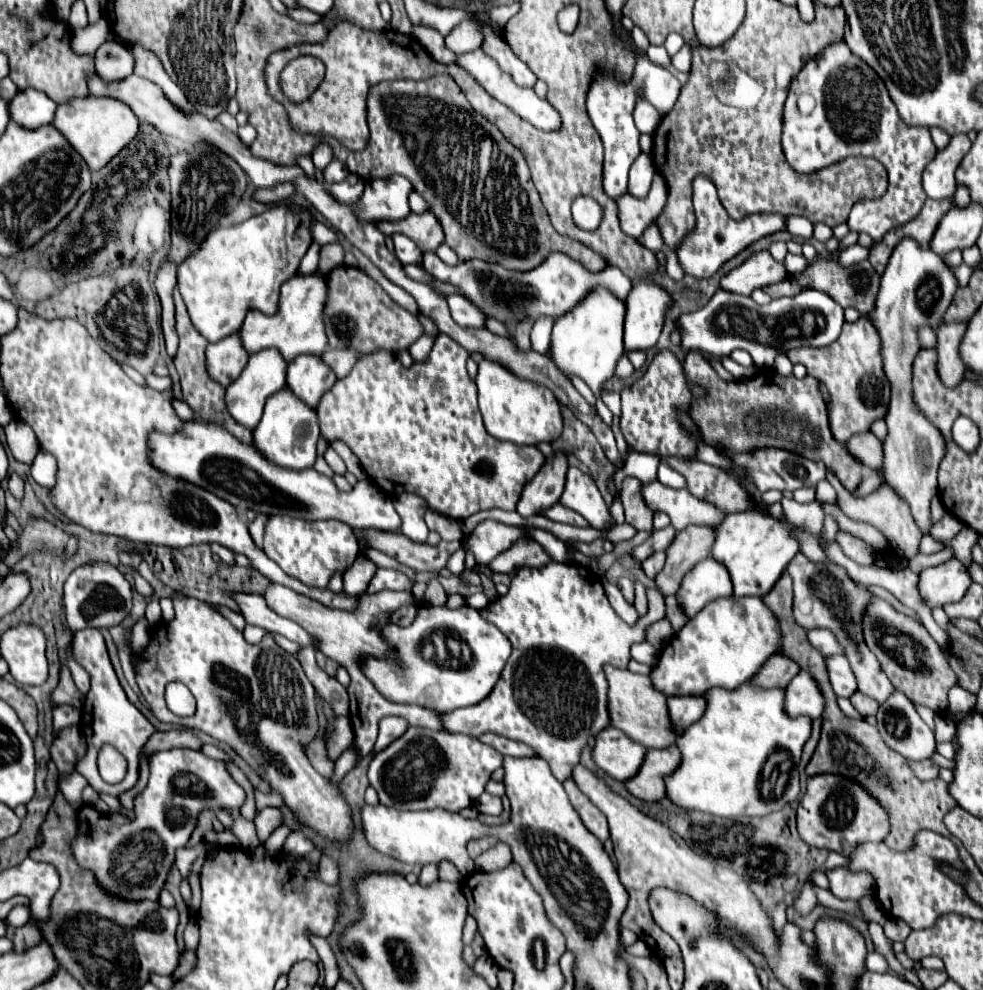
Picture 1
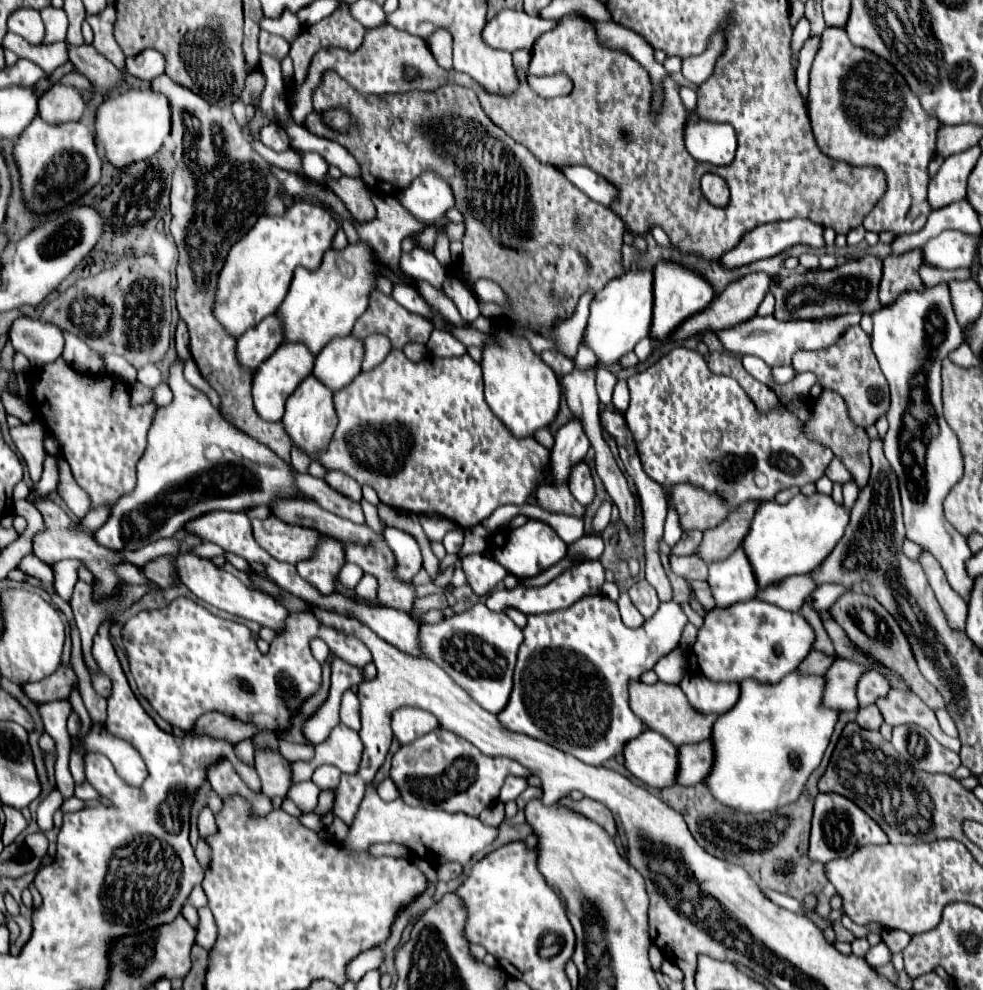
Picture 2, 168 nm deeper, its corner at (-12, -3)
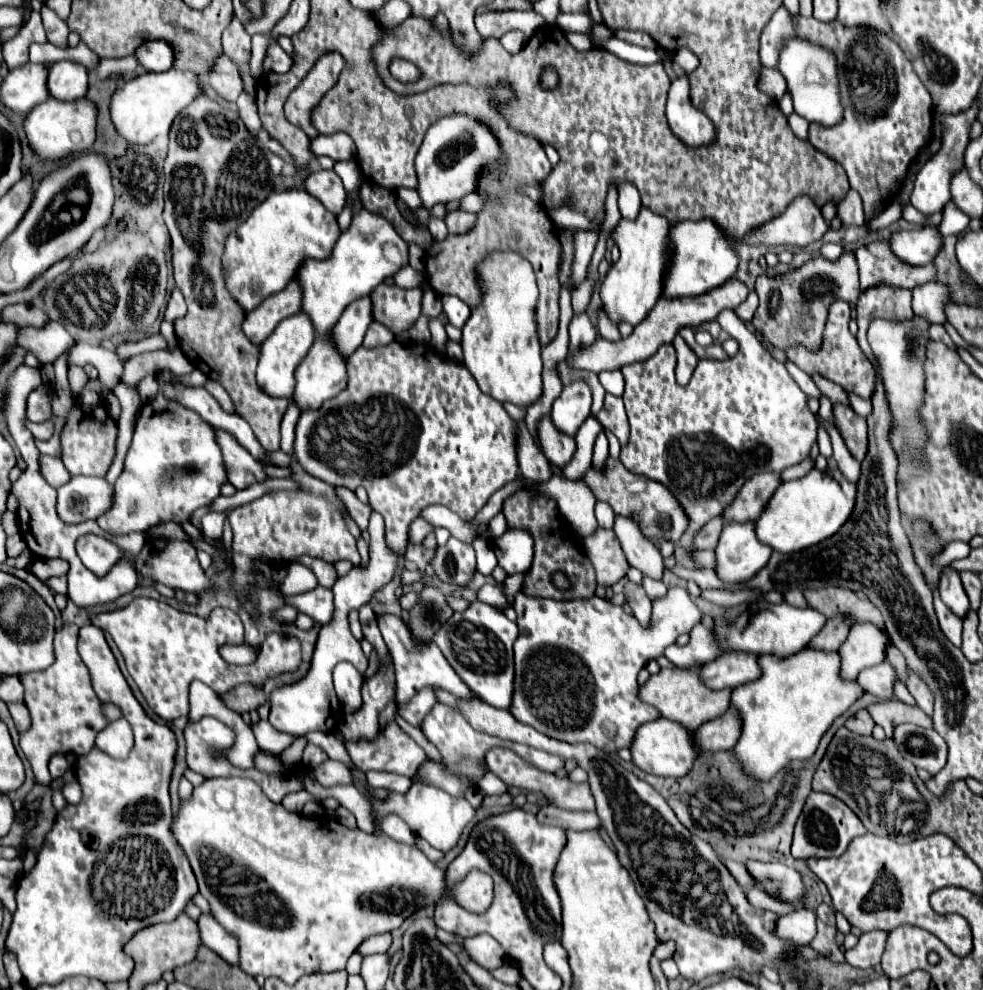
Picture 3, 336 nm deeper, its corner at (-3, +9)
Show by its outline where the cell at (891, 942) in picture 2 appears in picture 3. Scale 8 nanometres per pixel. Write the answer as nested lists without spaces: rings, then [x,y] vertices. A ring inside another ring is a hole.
[[[874,930],[868,934],[862,934],[858,944],[852,950],[846,950],[846,962],[854,968],[874,968],[878,966],[884,946],[886,946],[886,932]]]

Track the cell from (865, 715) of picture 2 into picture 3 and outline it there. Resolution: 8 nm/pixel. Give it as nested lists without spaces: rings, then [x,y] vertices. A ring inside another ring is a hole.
[[[858,710],[854,716],[850,716],[846,720],[846,728],[850,732],[862,734],[862,736],[870,736],[872,728],[874,728],[874,720],[868,716],[868,710]]]

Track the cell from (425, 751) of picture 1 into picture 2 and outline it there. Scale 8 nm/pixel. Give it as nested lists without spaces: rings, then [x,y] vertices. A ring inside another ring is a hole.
[[[435,728],[427,736],[401,746],[391,760],[391,780],[399,788],[405,804],[429,810],[465,812],[469,816],[479,816],[483,808],[499,798],[503,780],[509,774],[527,778],[531,772],[515,760],[485,756],[471,742],[443,728]]]

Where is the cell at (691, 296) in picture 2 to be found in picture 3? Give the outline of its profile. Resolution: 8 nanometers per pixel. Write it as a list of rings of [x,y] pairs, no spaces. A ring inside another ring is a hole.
[[[714,220],[678,222],[670,230],[670,238],[676,244],[676,250],[670,254],[672,264],[664,278],[664,296],[698,296],[722,286],[736,274],[738,254],[734,250],[734,240],[722,232]]]

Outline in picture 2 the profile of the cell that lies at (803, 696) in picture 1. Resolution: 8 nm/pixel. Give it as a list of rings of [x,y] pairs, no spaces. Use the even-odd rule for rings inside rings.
[[[837,658],[831,664],[829,672],[823,674],[825,692],[823,692],[821,704],[839,712],[855,712],[859,708],[857,698],[855,698],[855,686],[863,672],[865,672],[863,666]]]

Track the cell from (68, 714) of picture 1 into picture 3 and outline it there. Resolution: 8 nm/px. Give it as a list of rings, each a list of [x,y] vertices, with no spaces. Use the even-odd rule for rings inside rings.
[[[64,624],[56,630],[54,652],[56,662],[40,672],[30,672],[22,676],[24,684],[24,704],[30,710],[32,724],[26,732],[20,732],[20,748],[28,762],[32,764],[34,776],[40,784],[50,784],[48,760],[60,752],[74,752],[78,756],[88,754],[94,748],[96,734],[108,726],[108,718],[102,712],[102,700],[96,696],[88,674],[88,668],[76,650],[78,626]]]

